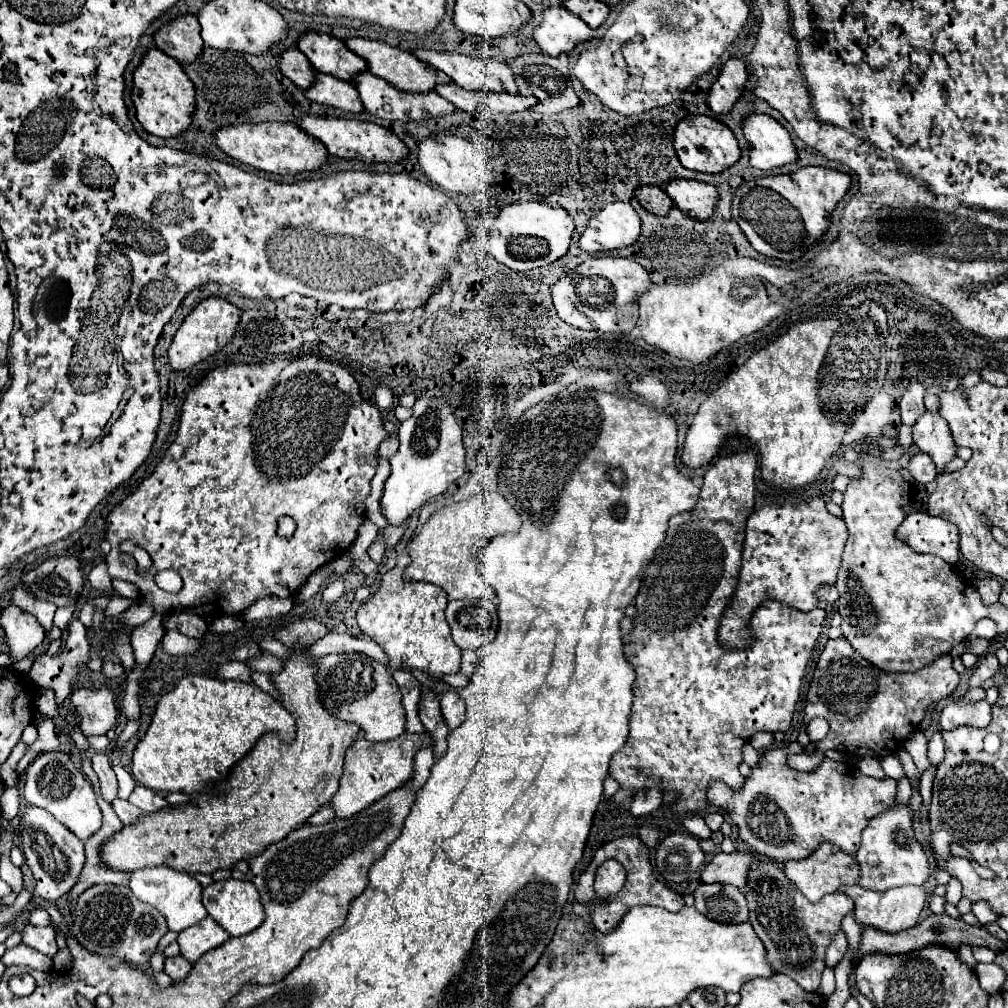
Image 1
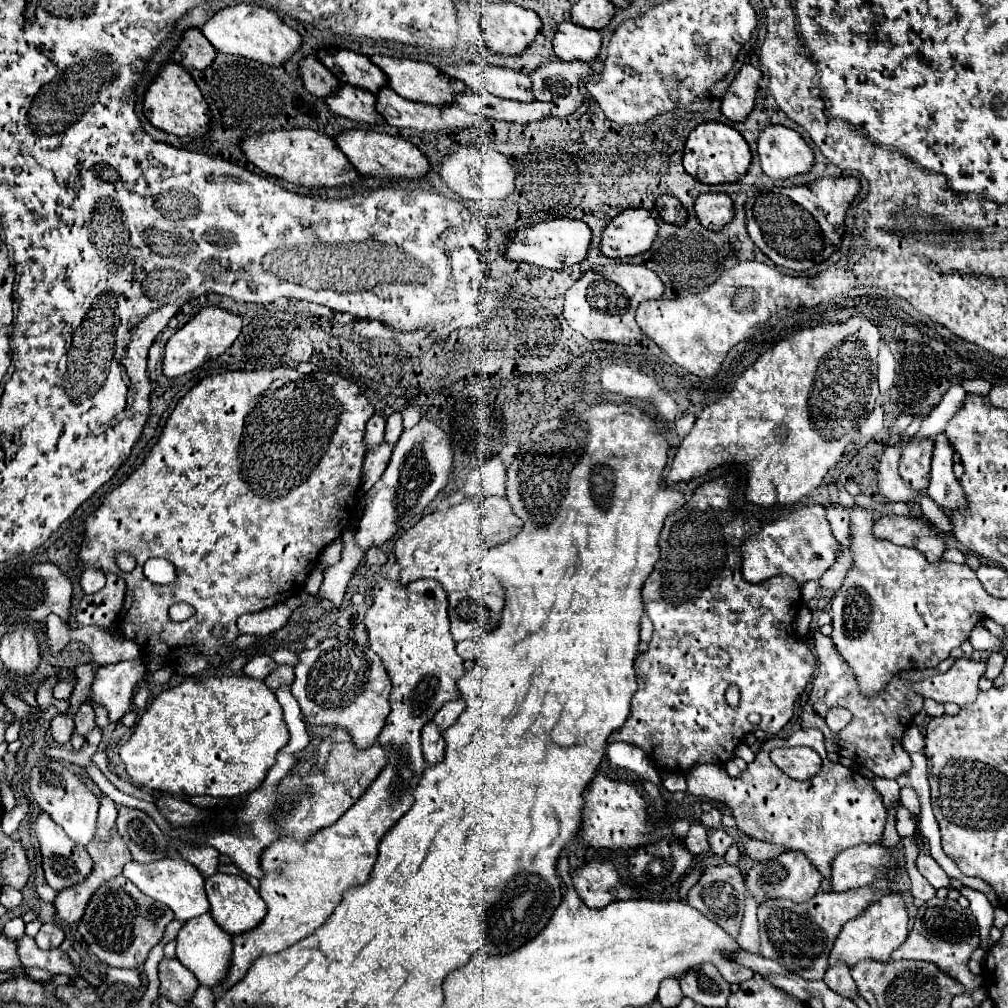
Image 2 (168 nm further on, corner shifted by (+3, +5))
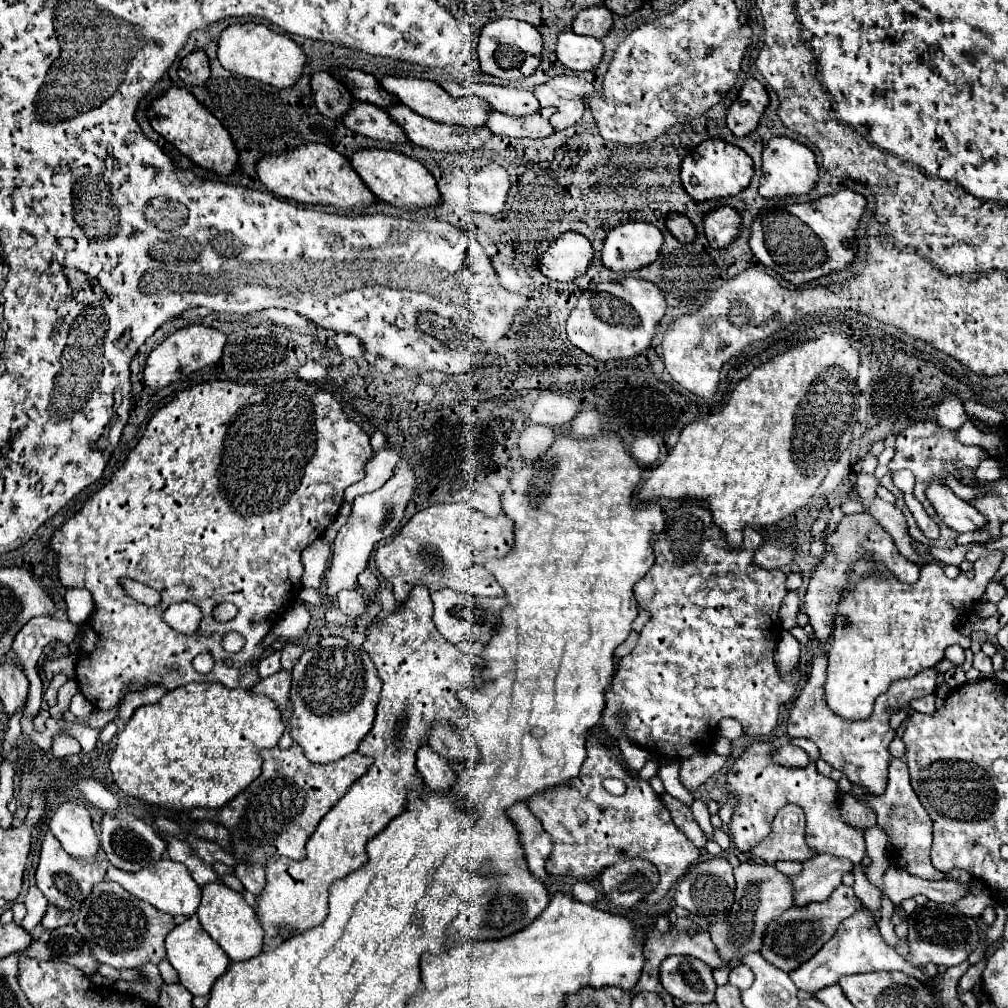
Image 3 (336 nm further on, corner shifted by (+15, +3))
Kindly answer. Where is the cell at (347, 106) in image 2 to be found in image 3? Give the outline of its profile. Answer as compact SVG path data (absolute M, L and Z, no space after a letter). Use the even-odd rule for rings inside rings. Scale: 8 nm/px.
M355 103L345 115L345 119L341 119L341 123L347 129L371 139L389 143L409 143L405 131L397 123L393 123L391 115L385 109L379 109L369 103Z

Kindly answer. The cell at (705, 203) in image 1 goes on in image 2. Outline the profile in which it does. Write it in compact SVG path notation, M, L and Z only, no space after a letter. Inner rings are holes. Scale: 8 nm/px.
M701 193L695 197L695 213L705 229L723 229L729 217L733 217L733 205L725 193Z

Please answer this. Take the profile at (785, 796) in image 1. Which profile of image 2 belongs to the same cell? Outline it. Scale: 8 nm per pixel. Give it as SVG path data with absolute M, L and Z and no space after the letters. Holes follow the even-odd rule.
M799 729L788 739L767 739L755 755L755 761L749 763L739 777L729 777L721 765L699 765L687 775L687 791L695 797L729 807L743 835L783 845L789 851L803 851L827 879L831 877L831 861L841 851L881 839L887 817L883 797L877 793L873 779L841 763L831 763L823 747L823 733L817 729ZM783 745L813 747L823 759L821 771L805 781L785 775L769 759L771 749Z

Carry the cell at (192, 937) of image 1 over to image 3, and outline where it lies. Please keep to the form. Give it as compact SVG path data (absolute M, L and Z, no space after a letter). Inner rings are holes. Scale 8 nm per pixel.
M193 915L181 925L177 925L167 935L167 961L175 967L179 973L181 985L191 991L193 995L209 995L213 983L227 971L229 957L225 951L209 937L209 933L199 925L199 919Z

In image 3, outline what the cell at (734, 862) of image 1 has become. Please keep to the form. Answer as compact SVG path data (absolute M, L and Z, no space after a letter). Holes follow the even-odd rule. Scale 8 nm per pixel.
M787 805L779 811L771 835L751 853L769 865L773 865L777 859L789 859L799 863L809 861L815 857L815 851L805 843L803 829L805 813L797 805Z

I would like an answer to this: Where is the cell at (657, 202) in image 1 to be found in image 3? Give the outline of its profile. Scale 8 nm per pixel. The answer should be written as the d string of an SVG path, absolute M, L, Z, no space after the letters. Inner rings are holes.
M669 215L667 217L667 229L673 233L673 237L681 243L691 243L697 237L695 225L685 215Z

